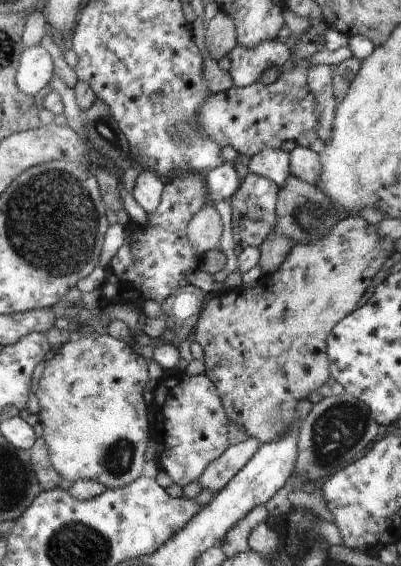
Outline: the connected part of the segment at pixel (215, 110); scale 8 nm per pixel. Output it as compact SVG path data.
M323 18L312 21L312 28L297 41L293 57L297 64L280 78L267 86L260 82L247 87L233 86L230 90L211 95L200 111L202 129L219 146L231 154L245 154L255 157L262 150L290 150L299 147L307 148L311 142L320 137L317 126L321 122L319 114L322 109L314 100L315 96L306 86L306 76L313 66L311 58L317 53L318 46L323 44L323 35L328 26Z

